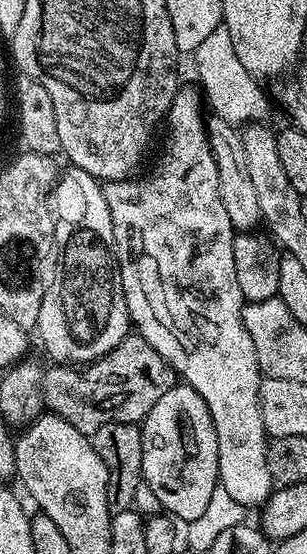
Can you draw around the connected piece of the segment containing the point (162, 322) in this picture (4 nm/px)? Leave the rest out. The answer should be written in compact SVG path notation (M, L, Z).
M181 86L176 92L171 109L168 111L166 116L168 140L165 141L164 152L160 155L160 164L145 179L129 177L105 182L103 184L104 196L106 197L106 205L110 205L110 221L114 221L116 256L120 262L122 289L126 297L131 326L176 370L177 376L187 386L193 387L198 393L198 397L202 397L202 401L206 401L206 409L214 421L214 433L218 437L219 486L224 487L226 493L230 493L230 497L234 497L234 501L238 505L245 507L245 509L252 509L252 507L260 509L263 508L264 502L267 501L268 496L274 490L274 482L270 475L269 466L266 463L270 436L264 428L262 409L260 408L262 372L258 365L258 353L254 353L254 341L250 341L250 333L246 333L246 325L242 321L246 301L242 297L242 289L238 289L238 272L234 269L234 237L237 232L230 225L230 216L226 213L226 205L222 205L222 193L218 189L218 165L214 161L214 153L210 149L210 141L206 130L206 115L202 110L202 95L195 86L192 87Z

